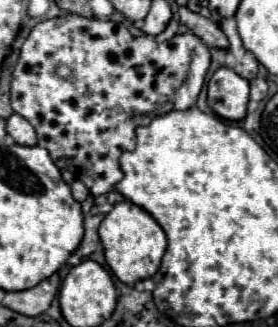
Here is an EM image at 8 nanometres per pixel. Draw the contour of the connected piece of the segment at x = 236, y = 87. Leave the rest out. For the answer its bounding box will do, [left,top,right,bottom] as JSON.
[207,67,249,121]

